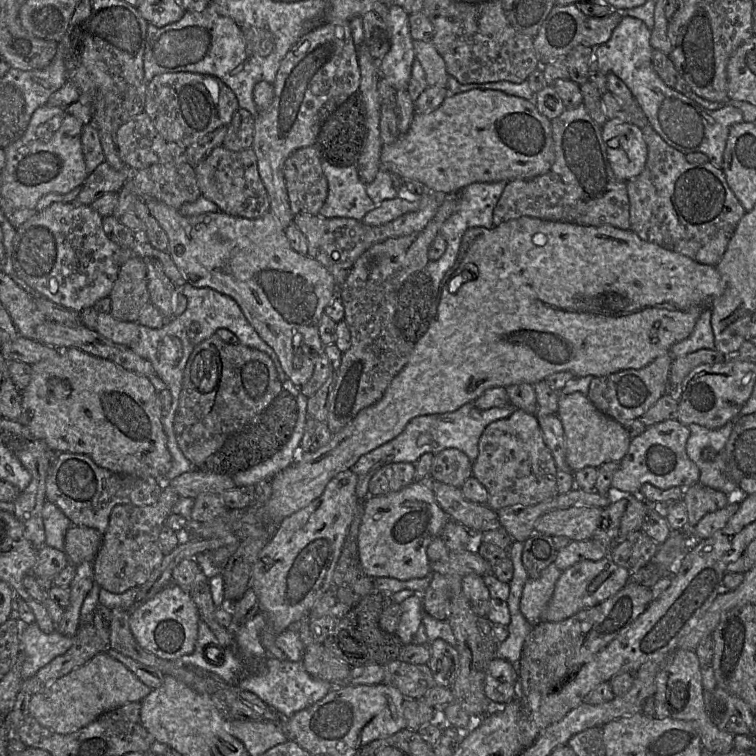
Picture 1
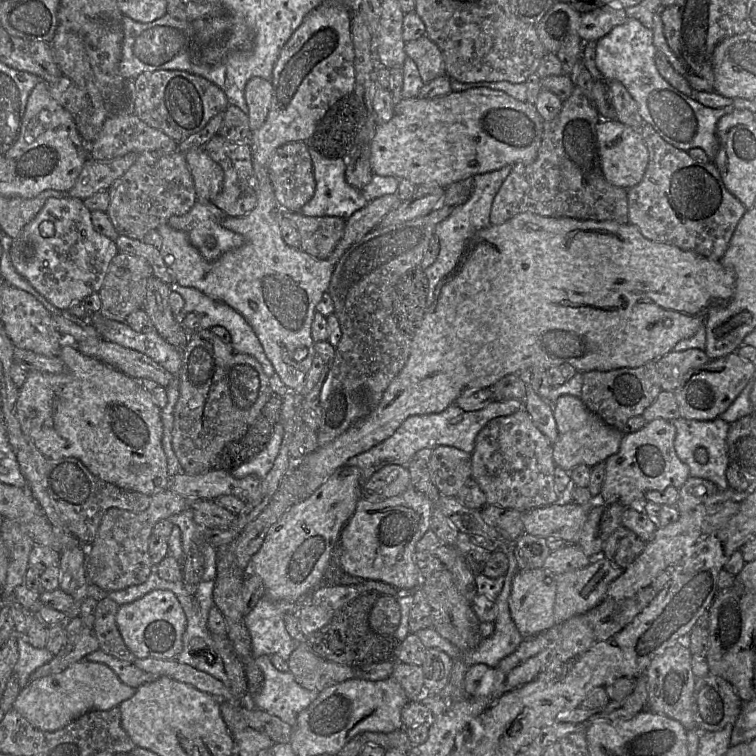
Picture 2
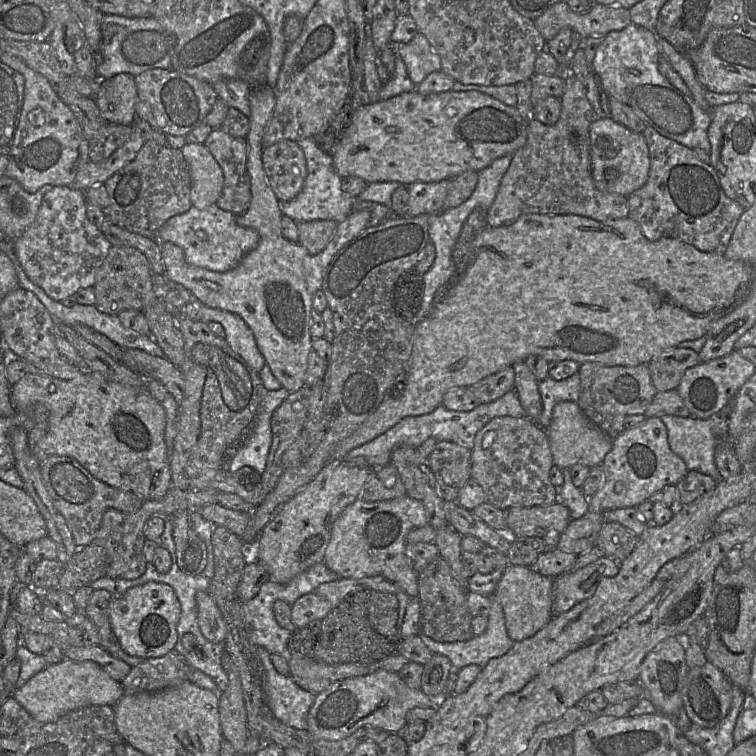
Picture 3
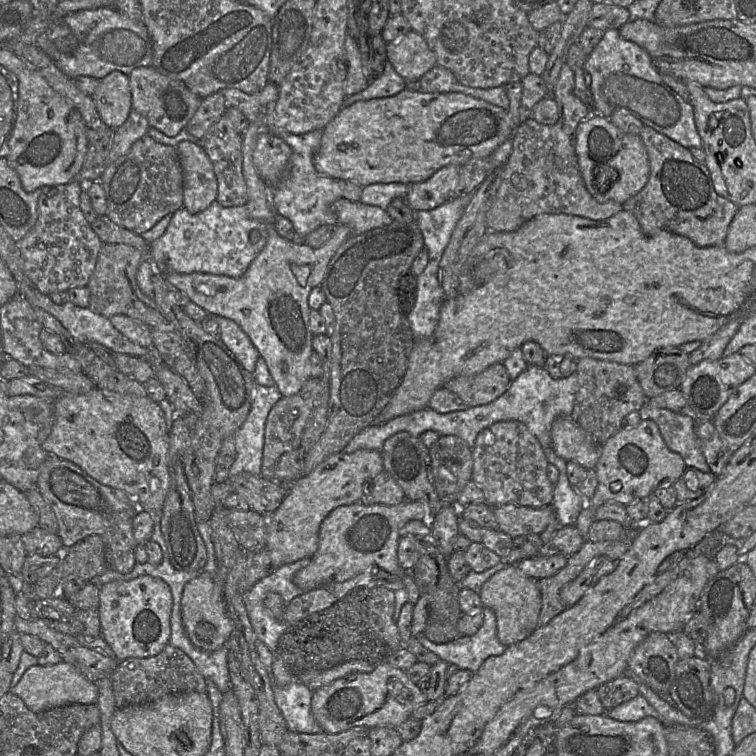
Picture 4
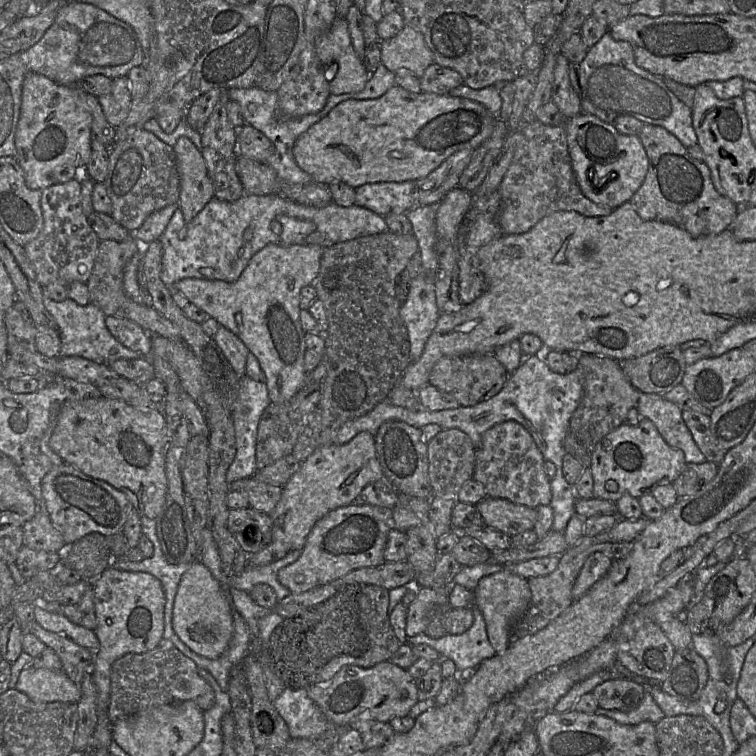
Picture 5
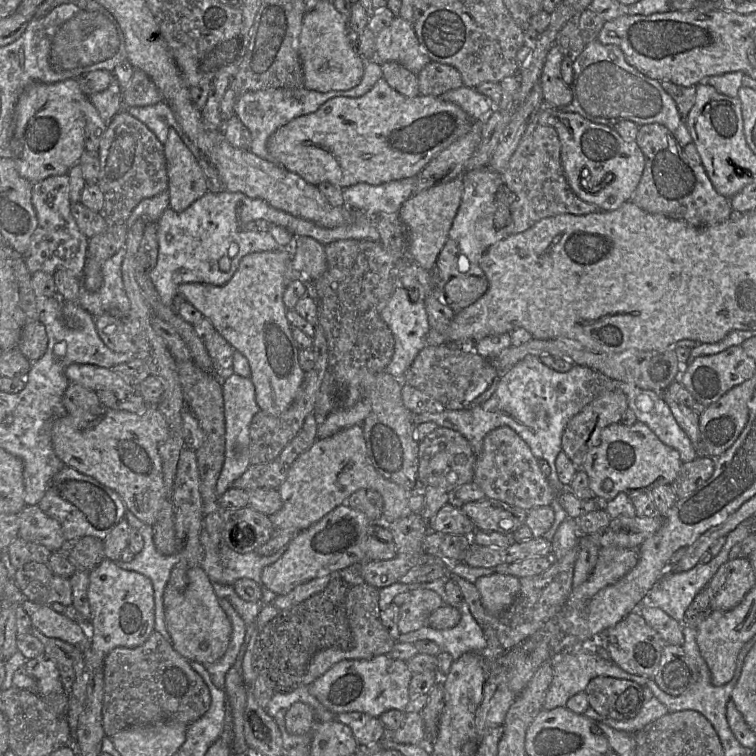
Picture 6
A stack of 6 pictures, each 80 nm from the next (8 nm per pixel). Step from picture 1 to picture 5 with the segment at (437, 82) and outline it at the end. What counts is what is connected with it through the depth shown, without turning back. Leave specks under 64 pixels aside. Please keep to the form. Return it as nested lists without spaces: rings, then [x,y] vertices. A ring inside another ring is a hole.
[[[407,24],[396,36],[381,41],[380,49],[382,65],[394,73],[407,69],[420,78],[435,63],[423,35]]]

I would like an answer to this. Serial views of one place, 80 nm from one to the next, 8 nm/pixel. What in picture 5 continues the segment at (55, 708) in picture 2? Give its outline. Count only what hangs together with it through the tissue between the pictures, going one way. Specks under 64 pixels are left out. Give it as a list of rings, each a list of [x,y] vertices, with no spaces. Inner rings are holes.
[[[24,668],[15,688],[34,702],[77,703],[81,697],[79,686],[62,669]]]

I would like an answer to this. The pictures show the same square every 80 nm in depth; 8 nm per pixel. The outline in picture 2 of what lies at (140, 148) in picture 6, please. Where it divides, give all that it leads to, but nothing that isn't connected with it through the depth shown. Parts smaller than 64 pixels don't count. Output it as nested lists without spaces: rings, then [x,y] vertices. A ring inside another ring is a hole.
[[[146,151],[108,189],[110,204],[106,211],[120,235],[143,240],[151,230],[166,224],[172,216],[184,215],[197,202],[191,171],[184,153]]]

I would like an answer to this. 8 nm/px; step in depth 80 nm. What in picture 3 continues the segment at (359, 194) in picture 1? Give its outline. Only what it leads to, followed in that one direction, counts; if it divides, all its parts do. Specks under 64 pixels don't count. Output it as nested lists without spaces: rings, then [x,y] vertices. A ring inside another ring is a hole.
[[[313,138],[297,141],[303,150],[307,176],[301,192],[292,200],[280,204],[283,215],[290,217],[296,223],[315,220],[333,220],[337,223],[345,220],[354,210],[369,209],[371,225],[378,225],[393,216],[389,206],[372,203],[362,203],[358,197],[353,197],[341,189],[341,177],[335,171],[332,156],[323,152]]]

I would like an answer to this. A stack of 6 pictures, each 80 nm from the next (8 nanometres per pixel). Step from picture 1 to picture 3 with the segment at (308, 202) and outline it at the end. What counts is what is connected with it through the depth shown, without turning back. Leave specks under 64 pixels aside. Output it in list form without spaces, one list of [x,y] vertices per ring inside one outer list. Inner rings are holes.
[[[281,140],[264,148],[262,163],[268,184],[281,203],[294,199],[301,192],[307,166],[297,142]]]

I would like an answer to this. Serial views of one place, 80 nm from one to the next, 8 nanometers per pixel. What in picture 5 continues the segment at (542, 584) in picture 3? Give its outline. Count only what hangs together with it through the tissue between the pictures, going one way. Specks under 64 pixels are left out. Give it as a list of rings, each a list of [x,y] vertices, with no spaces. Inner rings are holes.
[[[501,570],[480,579],[473,591],[474,605],[481,612],[486,625],[488,640],[496,654],[503,653],[511,643],[511,629],[527,610],[531,601],[528,581],[511,572]]]

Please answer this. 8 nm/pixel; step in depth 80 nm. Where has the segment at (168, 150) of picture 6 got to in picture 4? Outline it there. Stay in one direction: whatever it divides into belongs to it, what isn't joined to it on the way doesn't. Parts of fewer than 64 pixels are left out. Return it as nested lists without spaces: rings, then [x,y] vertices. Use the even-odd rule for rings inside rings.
[[[182,141],[176,146],[184,176],[184,205],[192,215],[216,201],[218,182],[213,164],[199,143]]]

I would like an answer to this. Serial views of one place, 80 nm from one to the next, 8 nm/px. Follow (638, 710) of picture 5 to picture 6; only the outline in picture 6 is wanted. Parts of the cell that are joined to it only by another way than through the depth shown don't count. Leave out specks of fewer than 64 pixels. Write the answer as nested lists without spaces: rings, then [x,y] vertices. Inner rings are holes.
[[[648,686],[643,687],[644,702],[637,713],[637,715],[629,720],[619,721],[609,717],[598,714],[594,709],[589,707],[583,715],[606,724],[616,730],[624,731],[627,733],[635,734],[643,729],[648,724],[657,720],[658,718],[669,713],[665,705],[663,705],[653,694]]]

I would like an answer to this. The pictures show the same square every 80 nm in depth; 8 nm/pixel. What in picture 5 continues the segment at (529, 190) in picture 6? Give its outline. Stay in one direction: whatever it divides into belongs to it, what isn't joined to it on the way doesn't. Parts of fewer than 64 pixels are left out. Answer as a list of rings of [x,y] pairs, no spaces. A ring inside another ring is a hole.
[[[533,121],[516,131],[516,149],[499,186],[500,209],[497,222],[502,234],[523,234],[539,220],[557,211],[574,211],[587,217],[611,214],[614,209],[590,201],[581,192],[573,172],[564,124],[548,126]]]

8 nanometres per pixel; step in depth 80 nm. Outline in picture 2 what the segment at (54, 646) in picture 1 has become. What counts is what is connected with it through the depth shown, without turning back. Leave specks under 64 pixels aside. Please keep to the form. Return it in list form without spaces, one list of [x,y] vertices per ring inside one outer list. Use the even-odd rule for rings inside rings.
[[[26,635],[19,638],[19,659],[14,668],[21,689],[30,683],[31,674],[40,666],[50,662],[54,655],[47,648],[35,648],[29,644]]]

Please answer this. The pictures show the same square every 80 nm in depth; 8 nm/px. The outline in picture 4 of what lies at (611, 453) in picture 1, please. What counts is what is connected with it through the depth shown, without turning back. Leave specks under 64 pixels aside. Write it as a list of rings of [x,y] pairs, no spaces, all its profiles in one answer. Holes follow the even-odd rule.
[[[570,416],[554,420],[551,440],[559,457],[576,462],[586,470],[594,469],[601,455],[601,446],[588,432],[576,425]]]

